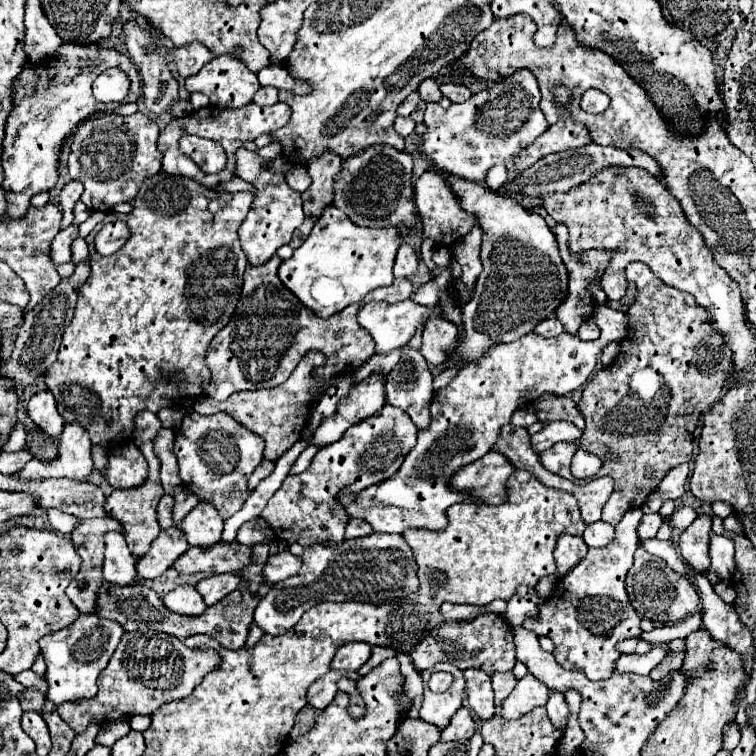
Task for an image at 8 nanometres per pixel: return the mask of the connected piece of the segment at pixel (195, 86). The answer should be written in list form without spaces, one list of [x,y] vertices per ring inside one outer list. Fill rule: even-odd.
[[[229,54],[213,58],[195,78],[187,78],[185,86],[189,92],[209,96],[211,104],[217,108],[247,106],[261,88],[257,74]]]

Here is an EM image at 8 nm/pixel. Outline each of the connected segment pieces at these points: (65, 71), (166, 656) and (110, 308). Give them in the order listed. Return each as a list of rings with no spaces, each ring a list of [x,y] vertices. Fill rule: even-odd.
[[[67,46],[67,52],[63,56],[63,62],[55,66],[55,90],[47,90],[43,82],[35,82],[35,74],[31,74],[31,64],[23,68],[23,74],[15,80],[15,110],[11,112],[5,128],[5,140],[3,140],[3,184],[7,210],[7,220],[21,220],[29,210],[31,196],[39,192],[47,192],[57,184],[57,166],[59,166],[59,154],[63,140],[73,132],[73,128],[91,116],[97,110],[115,110],[117,106],[125,102],[137,102],[141,94],[139,76],[135,64],[111,48],[99,46]],[[107,68],[119,68],[123,70],[129,80],[131,88],[123,102],[97,102],[91,86],[95,78],[105,72]]]
[[[155,630],[123,632],[109,666],[99,674],[97,696],[77,704],[63,704],[57,712],[75,734],[83,734],[91,722],[105,724],[123,716],[153,714],[165,702],[189,696],[209,672],[219,668],[219,664],[221,658],[213,648],[187,648],[179,638]]]
[[[159,172],[159,174],[151,176],[151,178],[145,178],[143,186],[139,188],[137,198],[133,200],[133,212],[131,214],[119,216],[114,211],[108,212],[105,219],[97,224],[85,238],[89,249],[89,260],[91,260],[91,276],[79,288],[75,316],[73,316],[71,324],[65,328],[57,362],[45,374],[45,386],[47,386],[47,390],[53,392],[53,396],[57,400],[57,410],[65,418],[65,422],[79,422],[81,426],[85,426],[85,430],[91,434],[91,442],[93,444],[99,444],[105,450],[111,450],[111,448],[115,448],[115,446],[119,446],[119,444],[123,444],[125,440],[131,438],[133,420],[135,420],[137,412],[141,412],[141,410],[157,412],[157,410],[161,410],[165,406],[173,406],[173,402],[177,398],[181,398],[179,394],[183,394],[183,398],[185,396],[187,398],[201,398],[201,396],[205,396],[205,390],[207,390],[209,380],[211,380],[211,372],[209,372],[209,368],[205,364],[209,342],[231,320],[231,314],[235,312],[235,306],[237,306],[237,300],[239,300],[239,294],[241,294],[241,286],[243,286],[243,272],[247,268],[247,256],[245,256],[245,252],[243,252],[243,248],[239,244],[237,230],[243,224],[243,220],[245,220],[245,216],[247,216],[247,212],[249,212],[249,208],[252,206],[253,198],[253,194],[248,191],[230,193],[209,190],[209,188],[201,186],[199,182],[195,182],[191,178],[171,176],[167,172]],[[116,219],[127,222],[127,226],[131,230],[131,238],[115,254],[99,256],[95,252],[94,238],[105,224]],[[175,370],[183,372],[185,380],[181,384],[175,382],[175,376],[167,376],[167,374],[175,374]]]

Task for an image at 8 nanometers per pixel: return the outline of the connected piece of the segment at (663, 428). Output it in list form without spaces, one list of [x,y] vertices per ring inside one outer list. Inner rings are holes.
[[[639,262],[627,266],[627,278],[637,284],[639,296],[627,310],[627,336],[621,340],[621,350],[617,358],[597,376],[593,376],[581,392],[577,408],[585,418],[585,430],[577,444],[559,442],[551,450],[539,454],[545,470],[567,478],[579,486],[585,486],[601,476],[613,478],[615,492],[603,508],[603,522],[609,522],[611,526],[617,526],[617,522],[629,508],[643,506],[647,498],[657,492],[659,482],[671,468],[691,462],[695,448],[693,432],[699,426],[699,416],[719,400],[725,380],[729,378],[729,372],[733,368],[733,352],[727,348],[723,334],[719,334],[711,326],[707,310],[703,310],[695,302],[693,294],[663,286],[663,282],[659,282],[655,274],[651,274],[651,270]],[[577,448],[589,450],[591,454],[601,458],[603,466],[595,476],[579,480],[571,474],[571,458],[575,456]]]

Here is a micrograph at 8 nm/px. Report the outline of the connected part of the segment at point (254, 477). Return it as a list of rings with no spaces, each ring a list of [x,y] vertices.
[[[263,460],[263,462],[257,466],[257,470],[251,474],[251,478],[249,478],[249,492],[253,492],[255,486],[257,486],[263,478],[267,478],[267,476],[273,472],[273,468],[275,468],[275,462]]]

